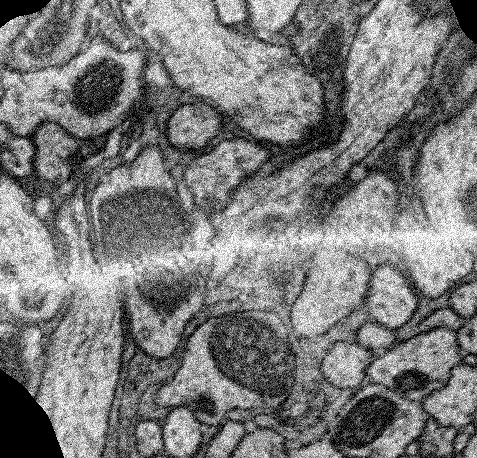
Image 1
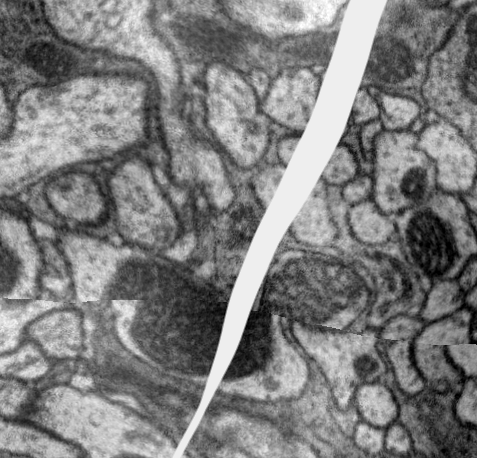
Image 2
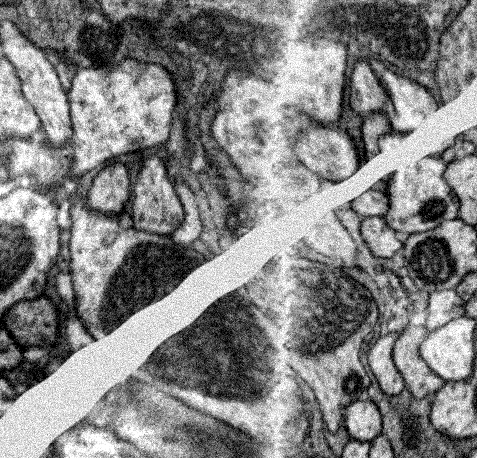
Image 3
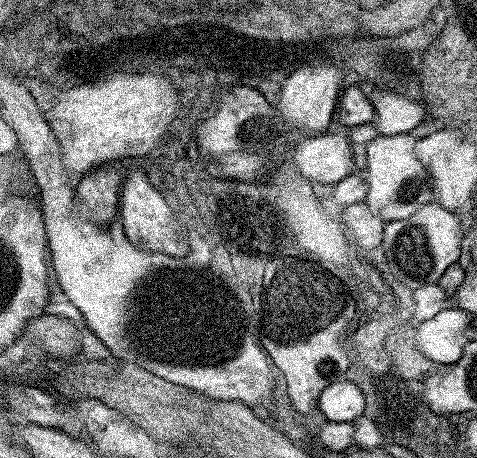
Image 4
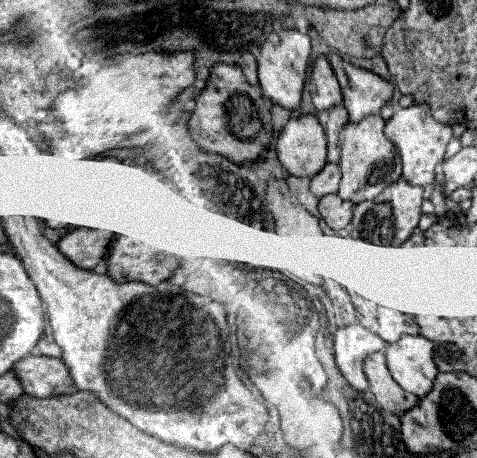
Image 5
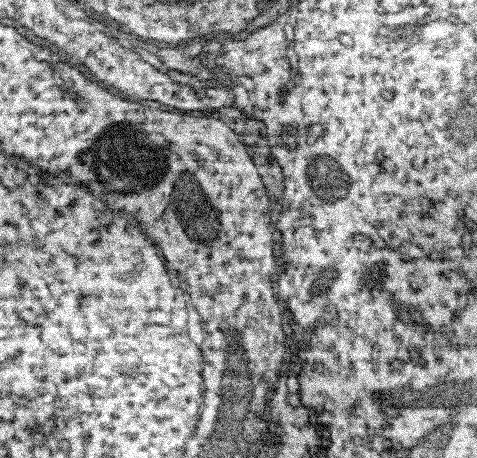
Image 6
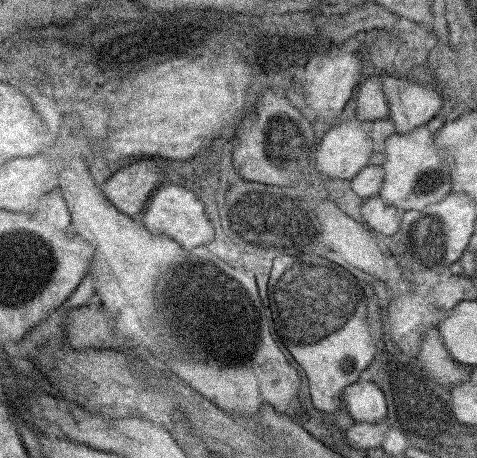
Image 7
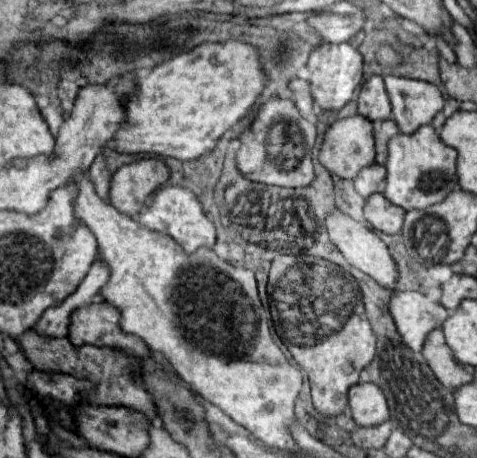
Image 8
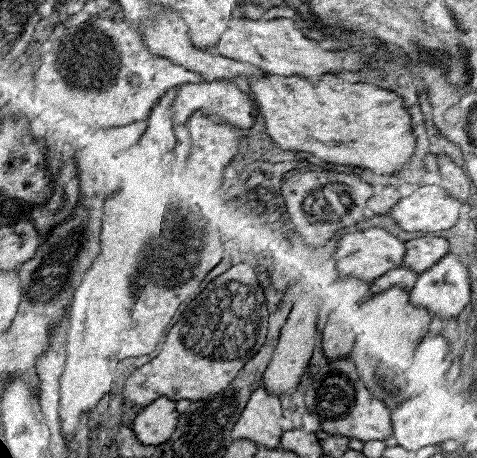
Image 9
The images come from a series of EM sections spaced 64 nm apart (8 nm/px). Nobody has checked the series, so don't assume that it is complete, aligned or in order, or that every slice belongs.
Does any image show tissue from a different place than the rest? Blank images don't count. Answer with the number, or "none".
6

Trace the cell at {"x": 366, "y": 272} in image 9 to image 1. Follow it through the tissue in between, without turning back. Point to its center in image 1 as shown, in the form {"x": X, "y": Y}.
{"x": 392, "y": 298}

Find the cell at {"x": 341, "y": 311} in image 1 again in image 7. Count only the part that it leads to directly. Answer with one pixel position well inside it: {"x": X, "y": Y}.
{"x": 348, "y": 238}

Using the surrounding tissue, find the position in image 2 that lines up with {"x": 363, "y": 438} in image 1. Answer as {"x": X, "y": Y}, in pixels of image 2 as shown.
{"x": 444, "y": 256}

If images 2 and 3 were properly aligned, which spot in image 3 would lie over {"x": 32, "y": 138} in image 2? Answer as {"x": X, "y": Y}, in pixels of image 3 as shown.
{"x": 82, "y": 133}

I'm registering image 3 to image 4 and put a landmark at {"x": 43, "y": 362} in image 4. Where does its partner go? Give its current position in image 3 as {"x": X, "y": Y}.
{"x": 21, "y": 349}

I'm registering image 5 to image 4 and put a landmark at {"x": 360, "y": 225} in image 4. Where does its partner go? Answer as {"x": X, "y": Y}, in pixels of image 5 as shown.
{"x": 329, "y": 214}

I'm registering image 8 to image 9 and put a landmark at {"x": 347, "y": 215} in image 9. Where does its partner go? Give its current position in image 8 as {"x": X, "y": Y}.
{"x": 307, "y": 138}

